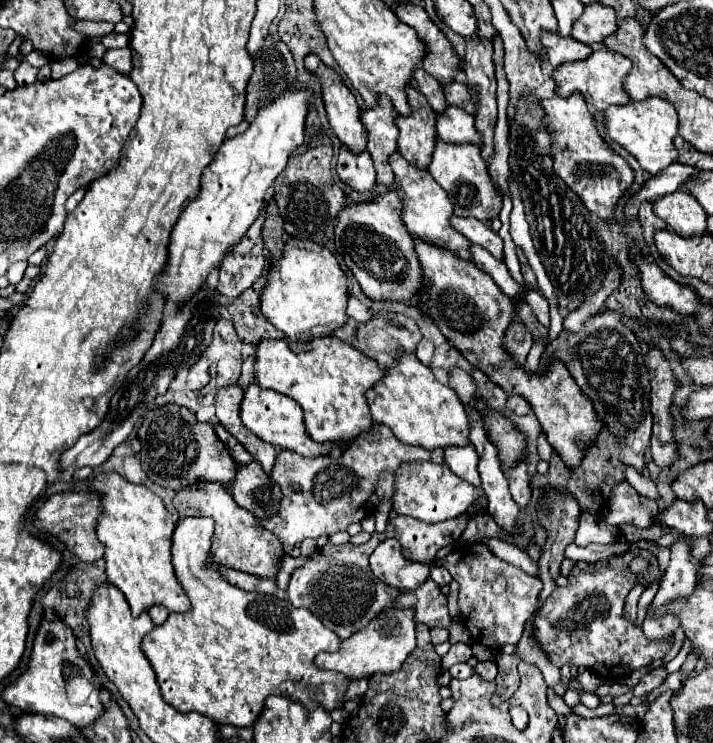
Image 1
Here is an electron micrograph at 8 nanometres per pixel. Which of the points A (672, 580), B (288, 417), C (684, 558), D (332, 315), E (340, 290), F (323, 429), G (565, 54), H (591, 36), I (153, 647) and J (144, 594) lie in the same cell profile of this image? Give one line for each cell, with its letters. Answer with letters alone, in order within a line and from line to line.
A C
B
D E
F
G
H
I
J

